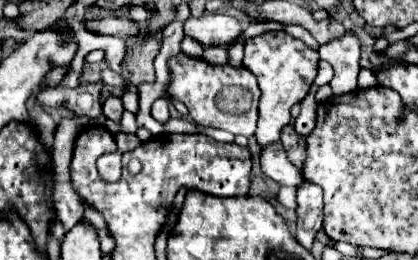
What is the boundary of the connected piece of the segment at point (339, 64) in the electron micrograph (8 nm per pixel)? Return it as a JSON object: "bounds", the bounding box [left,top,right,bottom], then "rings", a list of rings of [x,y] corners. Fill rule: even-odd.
{"bounds":[318,32,360,94],"rings":[[[346,32],[340,38],[332,38],[318,50],[320,58],[330,62],[334,78],[330,82],[334,94],[350,94],[356,90],[356,78],[360,72],[360,40],[356,34]]]}

